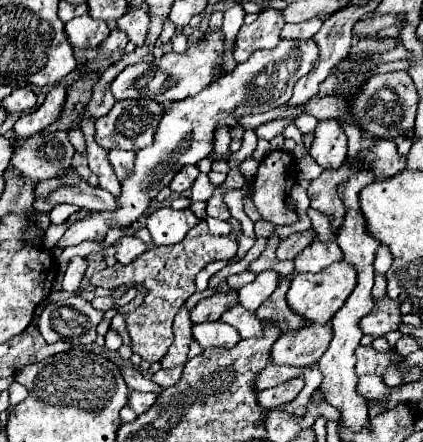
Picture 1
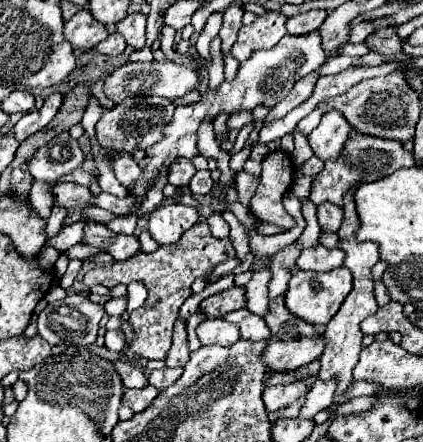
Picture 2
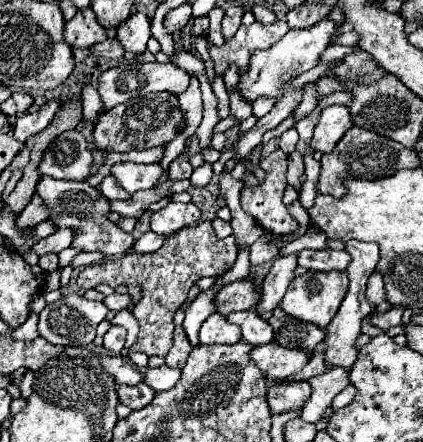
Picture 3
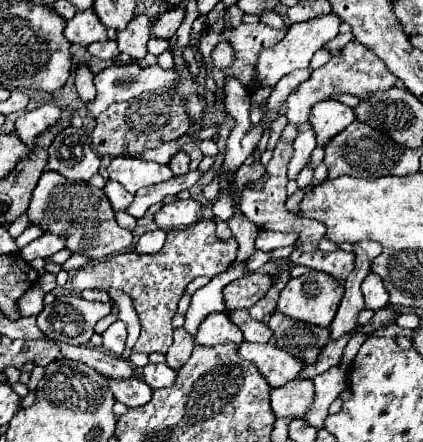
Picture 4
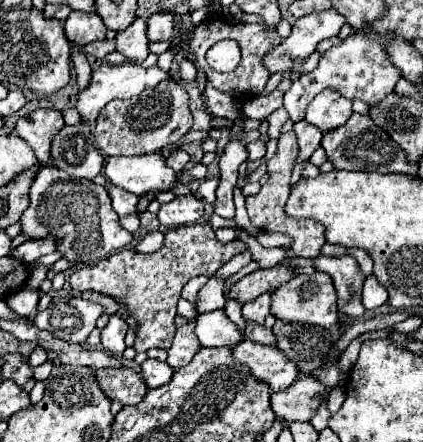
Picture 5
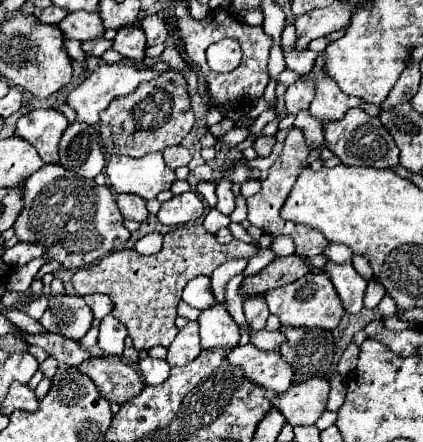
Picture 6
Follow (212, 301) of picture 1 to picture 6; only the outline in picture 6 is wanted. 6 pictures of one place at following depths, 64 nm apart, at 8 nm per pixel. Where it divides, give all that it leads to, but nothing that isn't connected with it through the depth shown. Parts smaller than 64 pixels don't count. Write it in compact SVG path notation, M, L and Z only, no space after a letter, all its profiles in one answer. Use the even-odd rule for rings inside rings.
M296 254L286 256L286 258L276 258L270 266L266 266L256 276L246 276L244 282L240 284L240 290L246 296L264 294L272 288L286 286L288 282L294 282L308 272L310 272L310 266L302 258L298 258Z

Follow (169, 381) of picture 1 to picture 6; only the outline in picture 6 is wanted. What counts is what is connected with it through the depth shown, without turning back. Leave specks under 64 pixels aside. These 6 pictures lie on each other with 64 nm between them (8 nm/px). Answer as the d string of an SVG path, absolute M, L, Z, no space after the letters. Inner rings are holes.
M148 356L138 362L138 368L140 368L144 382L150 386L158 386L170 376L170 364L166 360L158 360L158 358Z

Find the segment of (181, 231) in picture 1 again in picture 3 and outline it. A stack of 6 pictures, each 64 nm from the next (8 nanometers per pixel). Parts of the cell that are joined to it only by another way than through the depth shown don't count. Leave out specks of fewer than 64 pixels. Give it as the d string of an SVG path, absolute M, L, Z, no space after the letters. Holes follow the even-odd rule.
M170 202L168 206L164 206L158 212L152 212L150 218L150 230L170 238L172 234L176 234L178 230L192 226L200 220L200 210L190 202L190 204L178 204L178 202Z

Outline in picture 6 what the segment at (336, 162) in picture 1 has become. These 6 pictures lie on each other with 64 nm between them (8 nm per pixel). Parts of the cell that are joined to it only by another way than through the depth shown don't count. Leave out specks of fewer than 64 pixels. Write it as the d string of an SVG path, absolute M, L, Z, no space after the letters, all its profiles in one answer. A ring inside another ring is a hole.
M320 52L314 70L308 74L308 78L316 82L316 98L312 100L308 112L320 122L342 120L344 114L350 108L362 104L362 100L356 100L354 96L344 96L344 92L340 92L340 88L336 88L336 84L332 84L332 80L324 76L322 64L324 64L324 52Z

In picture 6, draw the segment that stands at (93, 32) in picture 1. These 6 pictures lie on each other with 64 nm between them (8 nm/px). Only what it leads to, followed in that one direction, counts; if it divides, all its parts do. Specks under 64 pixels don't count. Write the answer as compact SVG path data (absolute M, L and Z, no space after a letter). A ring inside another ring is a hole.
M84 10L70 12L58 26L60 26L64 38L68 38L68 40L88 42L88 40L104 36L102 18L98 12L84 12Z

